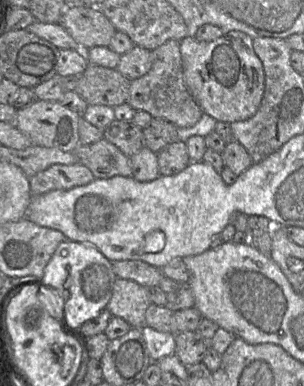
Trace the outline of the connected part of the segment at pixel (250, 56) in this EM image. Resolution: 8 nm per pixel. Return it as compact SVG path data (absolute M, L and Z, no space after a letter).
M232 30L209 42L187 36L179 43L185 84L203 113L216 121L233 123L257 112L264 95L265 74L249 35Z

